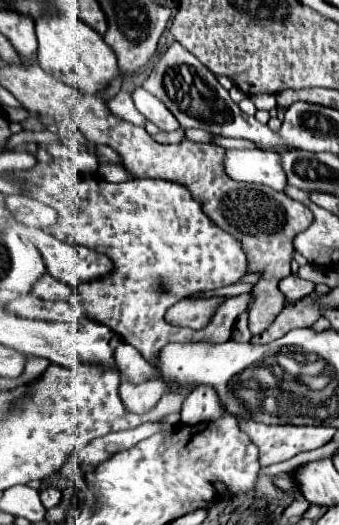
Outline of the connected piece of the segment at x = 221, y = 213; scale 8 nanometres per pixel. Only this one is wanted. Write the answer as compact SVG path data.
M84 96L80 100L80 114L74 126L92 144L106 144L122 158L122 166L134 178L162 178L186 186L200 202L204 214L222 230L232 234L248 258L248 272L260 274L260 280L250 290L248 300L248 330L252 336L266 330L284 308L284 296L278 290L278 280L290 274L290 262L294 256L294 238L312 224L312 212L288 198L284 192L276 192L268 186L256 186L248 182L232 180L224 170L226 150L216 144L198 144L182 140L180 144L158 144L142 126L134 126L114 116L98 96Z

